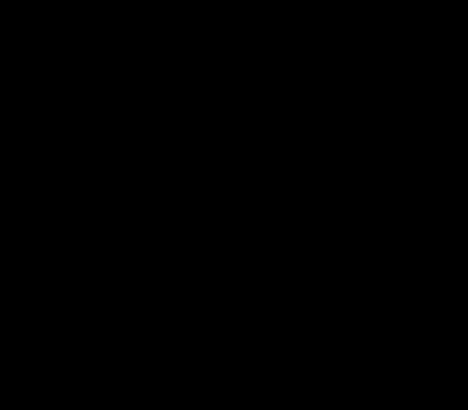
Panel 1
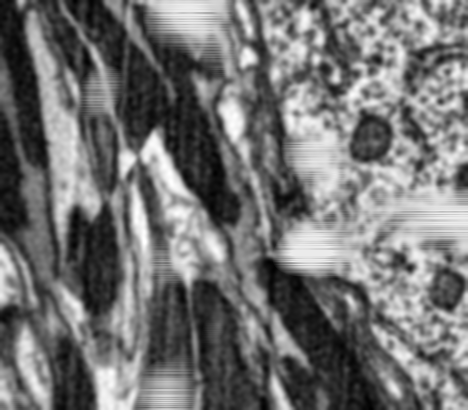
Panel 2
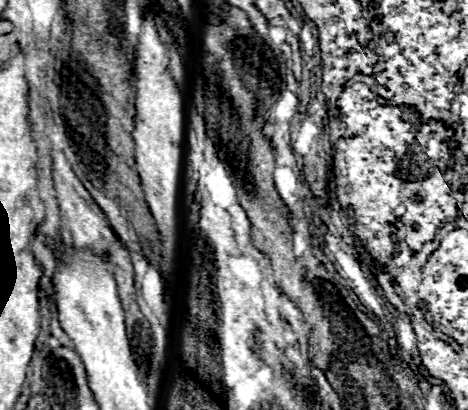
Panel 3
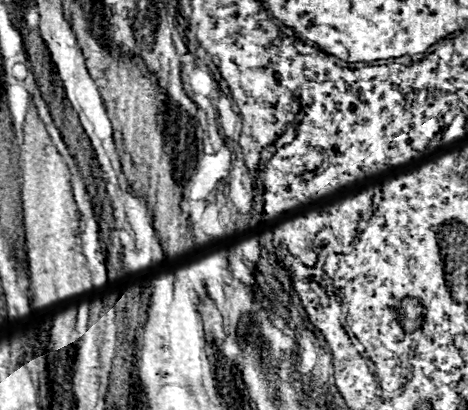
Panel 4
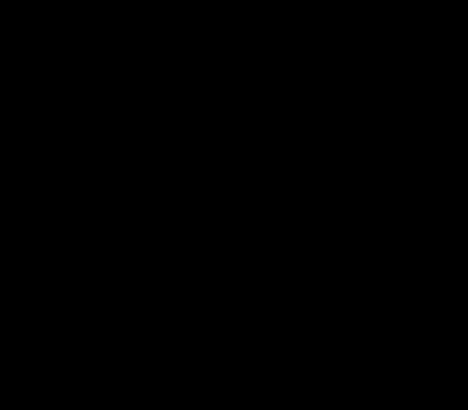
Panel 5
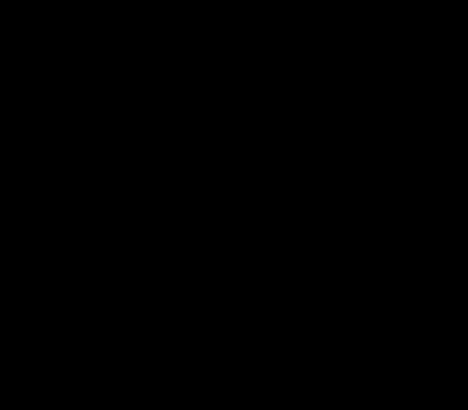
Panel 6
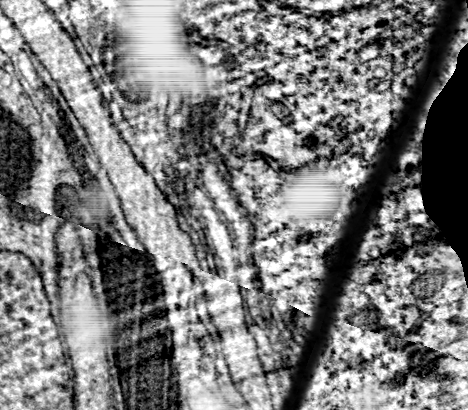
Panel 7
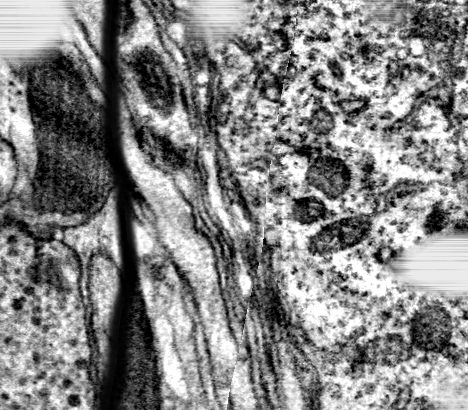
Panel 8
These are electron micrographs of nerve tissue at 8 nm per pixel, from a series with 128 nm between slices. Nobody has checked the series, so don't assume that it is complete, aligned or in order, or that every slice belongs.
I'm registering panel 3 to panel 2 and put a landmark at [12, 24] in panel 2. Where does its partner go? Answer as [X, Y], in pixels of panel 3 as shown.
[121, 1]

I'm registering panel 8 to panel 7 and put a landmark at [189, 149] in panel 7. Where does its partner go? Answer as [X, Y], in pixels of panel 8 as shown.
[210, 149]

